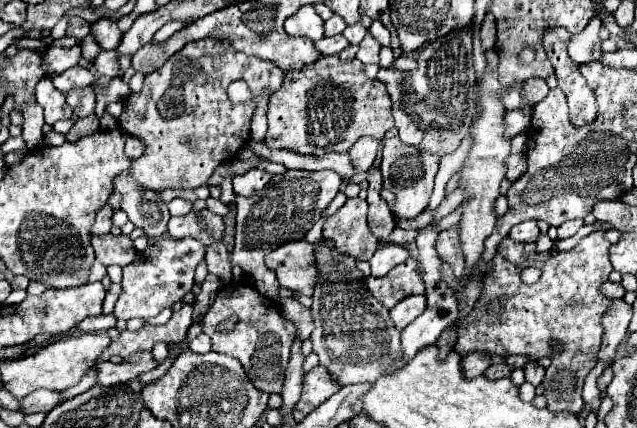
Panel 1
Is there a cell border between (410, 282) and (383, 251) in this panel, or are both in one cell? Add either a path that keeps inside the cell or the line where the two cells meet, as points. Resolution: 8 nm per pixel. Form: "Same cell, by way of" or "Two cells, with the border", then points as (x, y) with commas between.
Two cells, with the border (371, 275), (375, 277), (386, 276), (392, 268), (399, 266), (412, 256)

